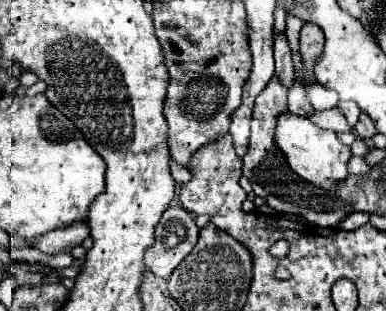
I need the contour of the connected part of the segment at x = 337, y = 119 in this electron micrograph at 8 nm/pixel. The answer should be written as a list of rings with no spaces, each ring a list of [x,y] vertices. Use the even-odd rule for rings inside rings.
[[[332,109],[332,111],[314,111],[310,115],[310,119],[322,129],[333,130],[335,132],[351,131],[351,127],[339,109]]]

